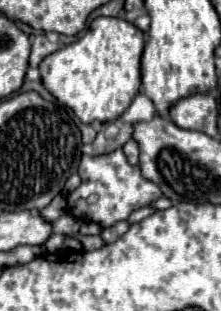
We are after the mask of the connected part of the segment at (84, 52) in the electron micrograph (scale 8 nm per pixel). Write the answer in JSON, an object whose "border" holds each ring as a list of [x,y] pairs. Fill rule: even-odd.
{"border":[[[96,18],[86,34],[64,46],[62,50],[52,52],[40,62],[40,76],[44,88],[64,106],[72,108],[74,114],[84,122],[90,124],[94,120],[98,122],[112,122],[114,118],[120,118],[120,114],[130,106],[132,98],[140,90],[140,58],[144,50],[144,34],[134,24],[122,20],[122,18]]]}

